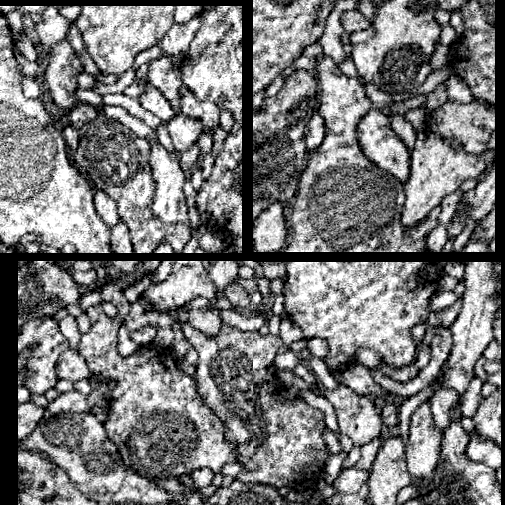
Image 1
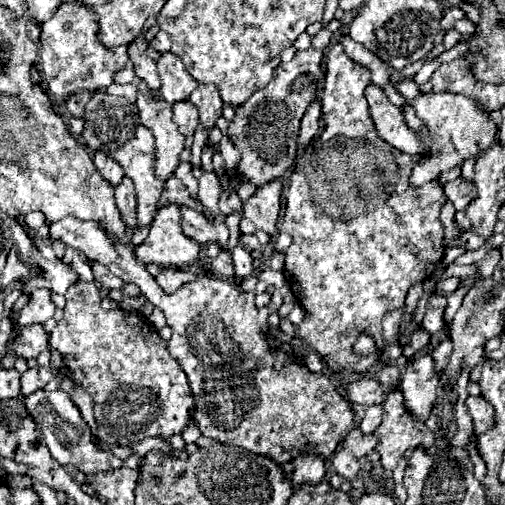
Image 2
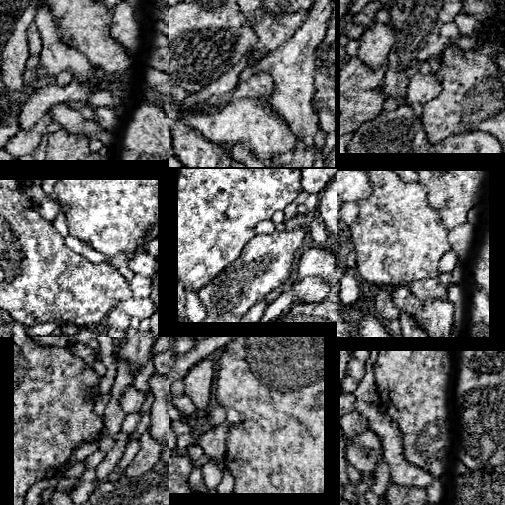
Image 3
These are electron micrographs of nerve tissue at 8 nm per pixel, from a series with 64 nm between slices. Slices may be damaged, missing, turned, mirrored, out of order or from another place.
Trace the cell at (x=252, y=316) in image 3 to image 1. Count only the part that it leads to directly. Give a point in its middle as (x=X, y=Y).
(x=315, y=133)

